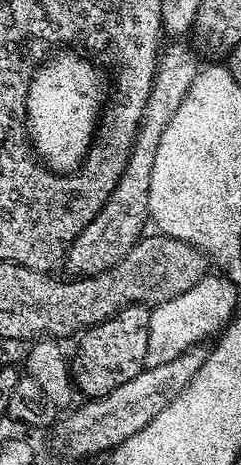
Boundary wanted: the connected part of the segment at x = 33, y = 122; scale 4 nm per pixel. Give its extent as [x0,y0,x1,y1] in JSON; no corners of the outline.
[27,50,104,172]

